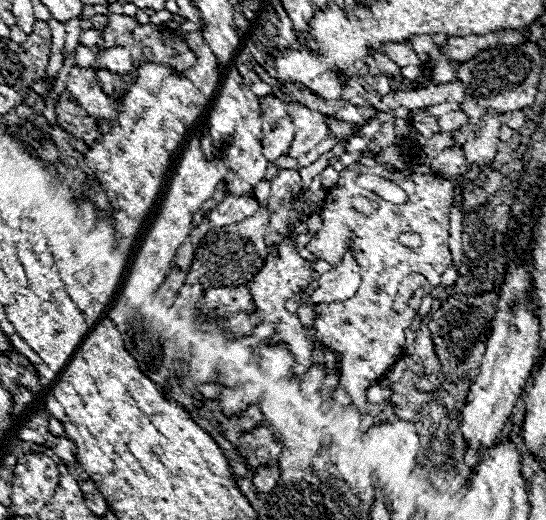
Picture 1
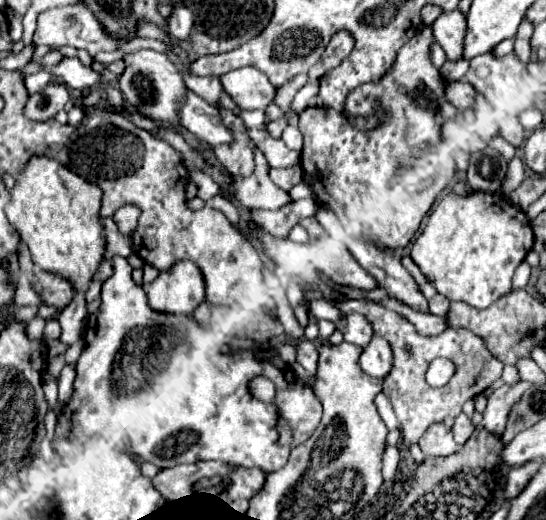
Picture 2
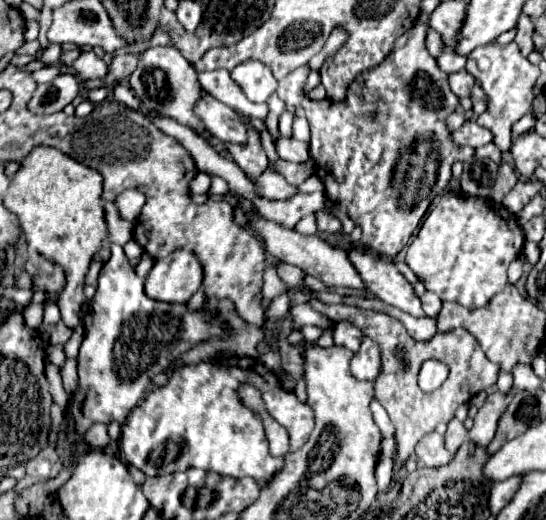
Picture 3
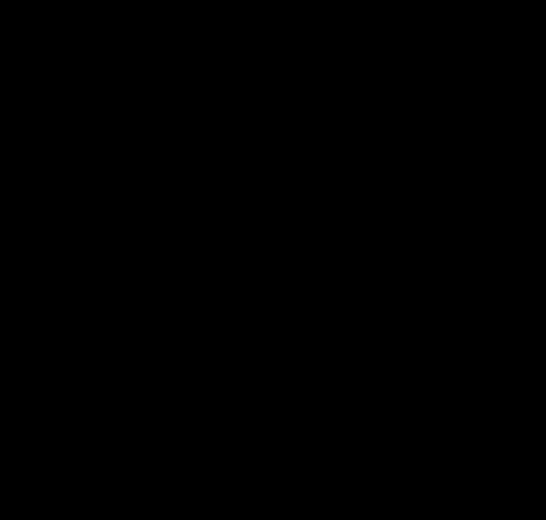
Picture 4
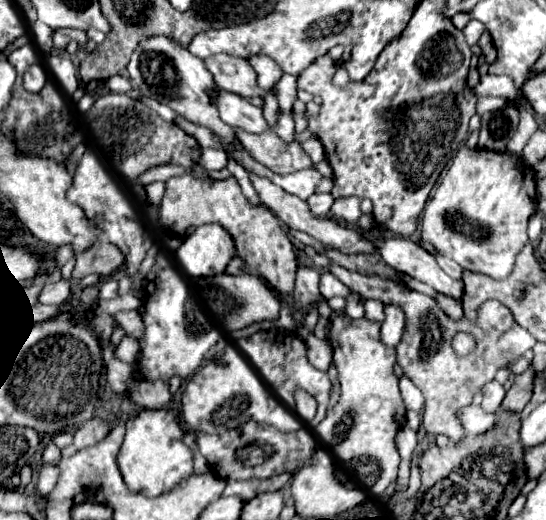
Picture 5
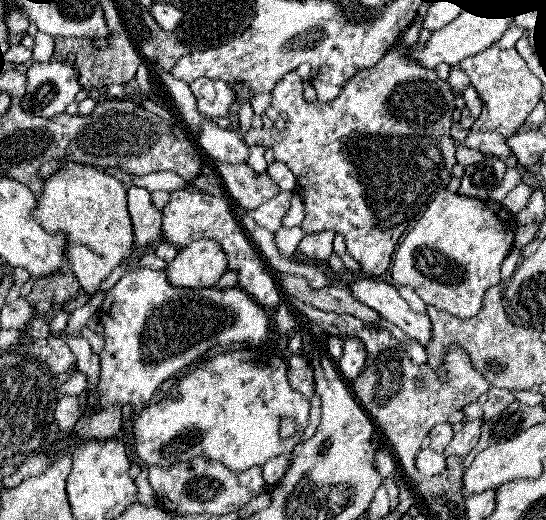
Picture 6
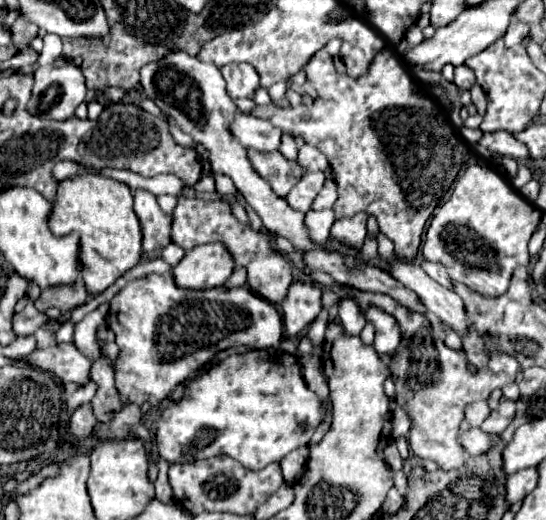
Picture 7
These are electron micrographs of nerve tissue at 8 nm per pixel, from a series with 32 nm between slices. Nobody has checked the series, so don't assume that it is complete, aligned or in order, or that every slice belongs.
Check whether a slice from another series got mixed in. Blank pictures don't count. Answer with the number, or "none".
1

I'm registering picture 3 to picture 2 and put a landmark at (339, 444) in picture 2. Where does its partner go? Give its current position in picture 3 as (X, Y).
(337, 450)

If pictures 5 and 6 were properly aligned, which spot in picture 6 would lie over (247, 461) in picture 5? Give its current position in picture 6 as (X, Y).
(198, 495)

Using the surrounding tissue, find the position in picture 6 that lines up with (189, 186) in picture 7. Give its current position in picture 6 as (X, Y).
(185, 182)

